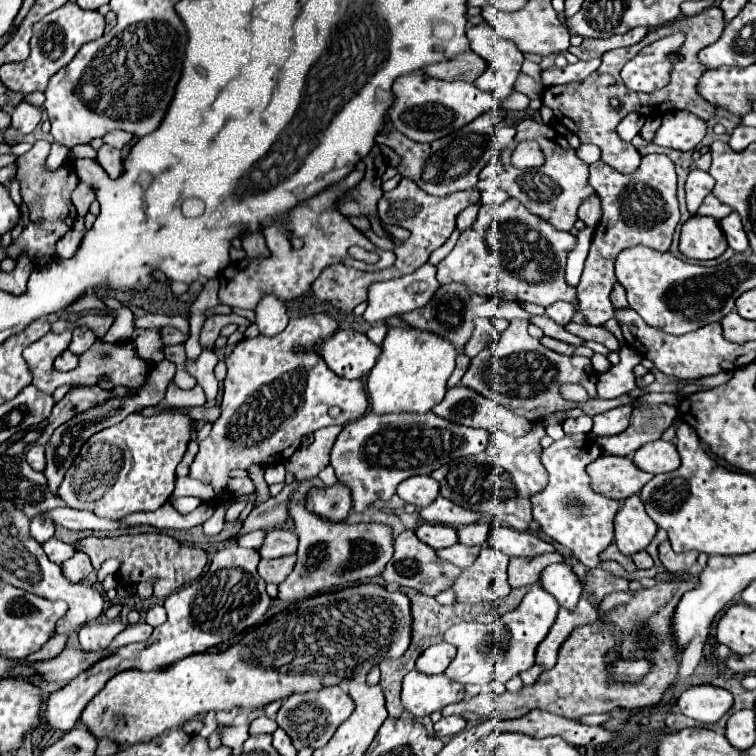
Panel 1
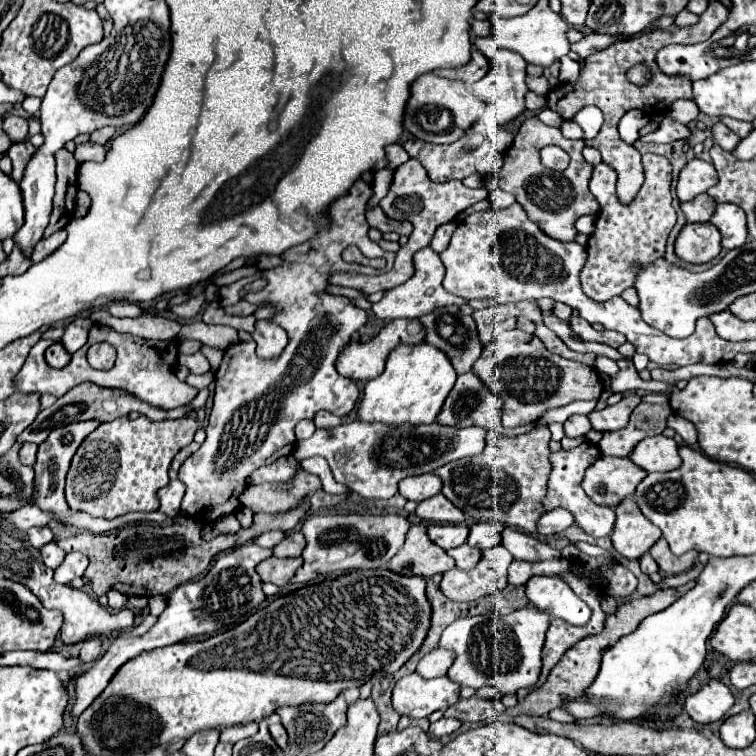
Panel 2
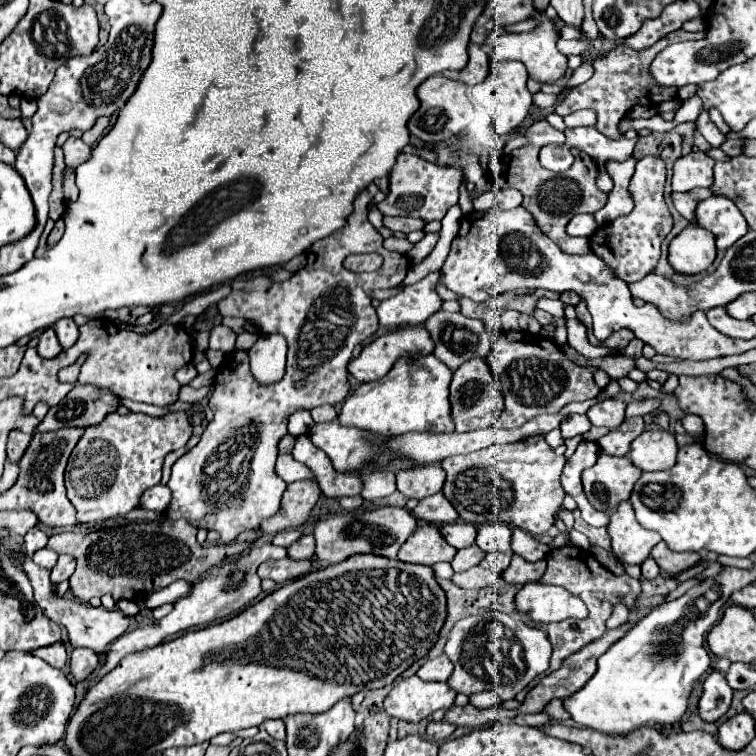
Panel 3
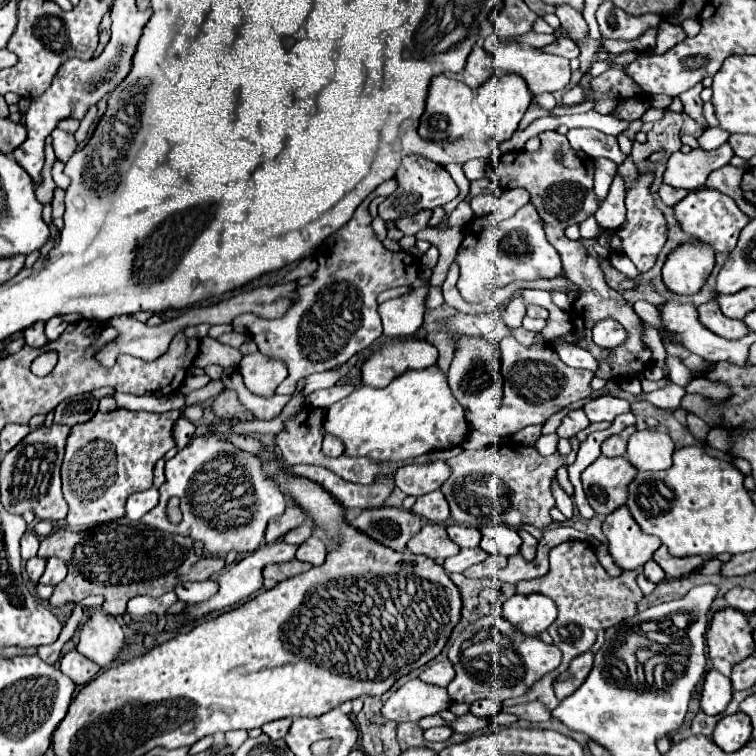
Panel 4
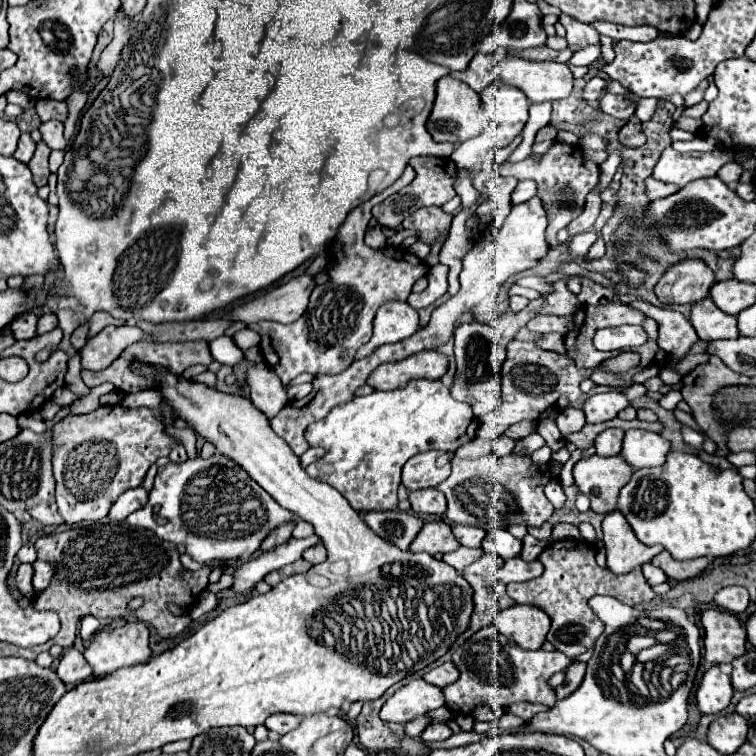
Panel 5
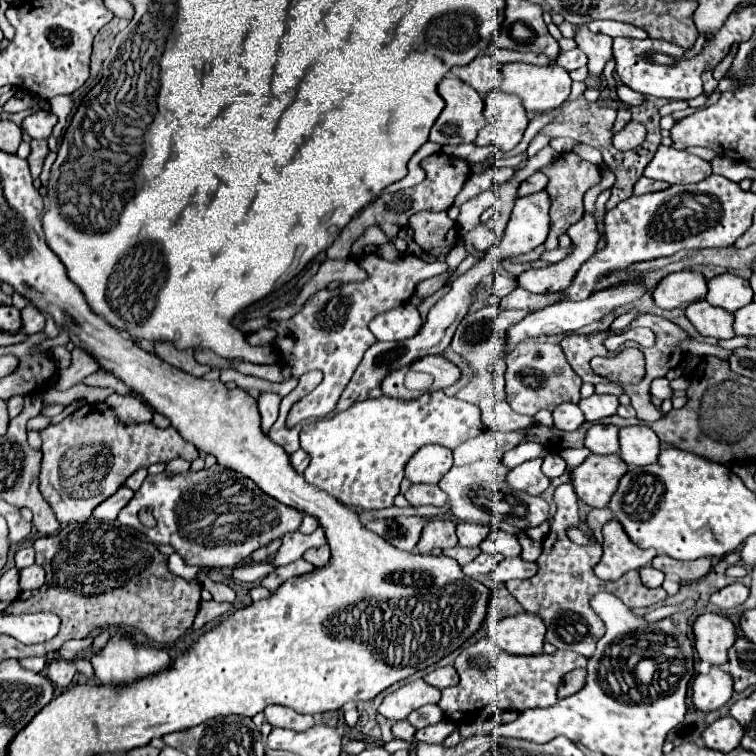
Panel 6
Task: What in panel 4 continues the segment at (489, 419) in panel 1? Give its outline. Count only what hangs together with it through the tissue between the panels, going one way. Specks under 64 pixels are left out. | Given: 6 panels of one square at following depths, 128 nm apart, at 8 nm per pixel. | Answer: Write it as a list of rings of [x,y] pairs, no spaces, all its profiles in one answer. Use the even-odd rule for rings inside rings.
[[[460,336],[456,342],[456,352],[448,370],[448,384],[454,398],[462,404],[466,420],[472,428],[482,426],[502,402],[502,374],[498,362],[498,346],[484,340],[482,336]]]

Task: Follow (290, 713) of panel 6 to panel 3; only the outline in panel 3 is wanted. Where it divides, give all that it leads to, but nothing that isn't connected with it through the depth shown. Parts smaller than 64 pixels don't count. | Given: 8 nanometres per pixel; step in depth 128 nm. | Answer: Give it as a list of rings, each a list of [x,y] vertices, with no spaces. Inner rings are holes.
[[[266,720],[264,722],[264,730],[276,738],[276,740],[284,740],[286,738],[286,728],[284,728],[284,720]]]

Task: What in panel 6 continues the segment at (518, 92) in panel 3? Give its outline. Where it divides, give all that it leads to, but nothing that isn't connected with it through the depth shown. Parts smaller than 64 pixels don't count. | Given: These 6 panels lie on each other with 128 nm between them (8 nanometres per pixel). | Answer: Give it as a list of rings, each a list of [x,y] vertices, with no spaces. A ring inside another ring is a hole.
[[[500,88],[486,96],[484,118],[486,126],[478,132],[476,144],[492,144],[500,152],[514,150],[528,126],[528,116],[520,98],[506,94]]]

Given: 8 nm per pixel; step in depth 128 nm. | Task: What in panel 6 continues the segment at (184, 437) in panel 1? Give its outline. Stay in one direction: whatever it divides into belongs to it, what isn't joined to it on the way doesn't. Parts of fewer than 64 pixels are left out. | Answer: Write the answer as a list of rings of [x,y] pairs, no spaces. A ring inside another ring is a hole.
[[[100,402],[100,404],[84,404],[82,408],[78,408],[76,412],[72,412],[70,416],[66,416],[62,422],[52,424],[48,428],[44,428],[40,432],[42,438],[42,468],[40,468],[40,494],[44,496],[44,500],[48,500],[48,504],[52,506],[58,522],[66,524],[66,522],[86,522],[92,514],[92,510],[106,500],[108,496],[112,496],[122,484],[124,480],[140,470],[140,468],[148,468],[152,464],[164,462],[168,464],[174,458],[182,458],[188,462],[194,462],[198,458],[198,450],[182,440],[182,436],[170,426],[166,430],[156,428],[154,424],[120,424],[116,422],[112,410]],[[82,446],[102,446],[104,450],[80,450]]]

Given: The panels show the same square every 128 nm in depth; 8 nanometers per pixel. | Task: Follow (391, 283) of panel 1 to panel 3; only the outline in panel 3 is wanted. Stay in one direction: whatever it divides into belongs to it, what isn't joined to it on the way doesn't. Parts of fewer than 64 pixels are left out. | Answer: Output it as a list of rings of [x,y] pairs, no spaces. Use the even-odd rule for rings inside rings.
[[[428,232],[418,244],[414,244],[414,248],[408,252],[408,258],[412,260],[412,264],[418,264],[424,256],[428,256],[428,254],[432,252],[432,248],[434,248],[436,242],[438,242],[438,236],[440,236],[440,234]],[[434,272],[420,282],[406,286],[396,296],[382,300],[382,304],[376,308],[380,324],[392,330],[424,324],[434,312],[440,310],[442,304],[442,298],[434,292],[438,278],[440,272]]]

